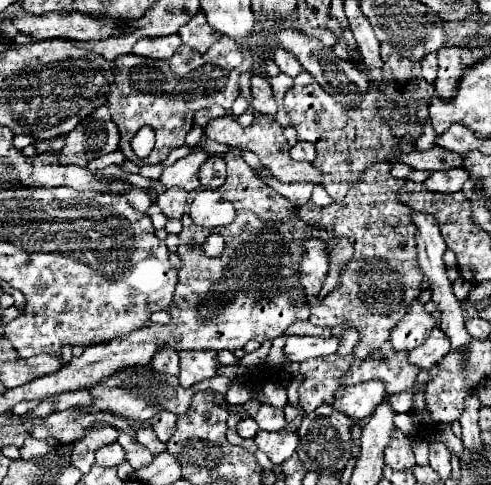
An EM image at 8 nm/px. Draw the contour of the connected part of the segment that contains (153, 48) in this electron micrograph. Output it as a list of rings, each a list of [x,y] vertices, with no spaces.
[[[171,34],[171,36],[159,36],[159,38],[145,38],[145,40],[139,40],[133,48],[133,54],[139,54],[139,56],[147,56],[147,58],[171,58],[173,52],[181,46],[181,40],[177,34]]]

